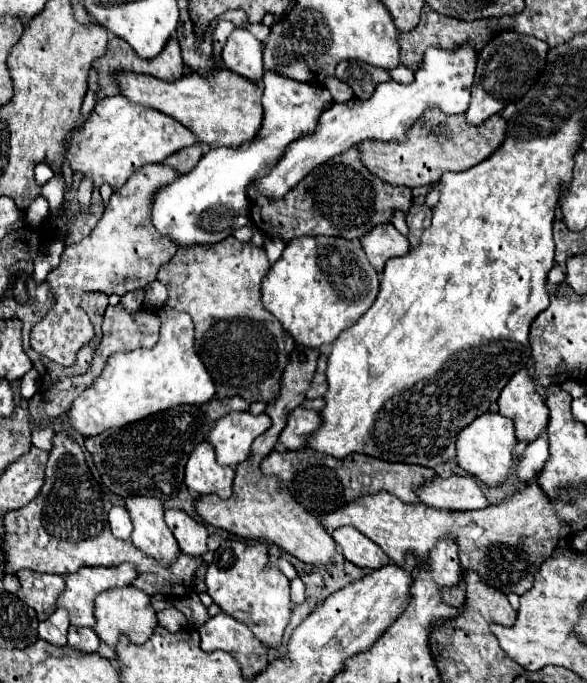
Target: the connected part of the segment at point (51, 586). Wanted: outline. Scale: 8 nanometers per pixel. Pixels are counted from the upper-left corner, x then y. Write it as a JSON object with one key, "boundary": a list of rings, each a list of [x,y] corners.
{"boundary":[[[28,569],[16,575],[20,579],[18,597],[38,613],[40,621],[46,621],[56,611],[58,595],[64,591],[64,579],[60,575],[44,575]]]}

